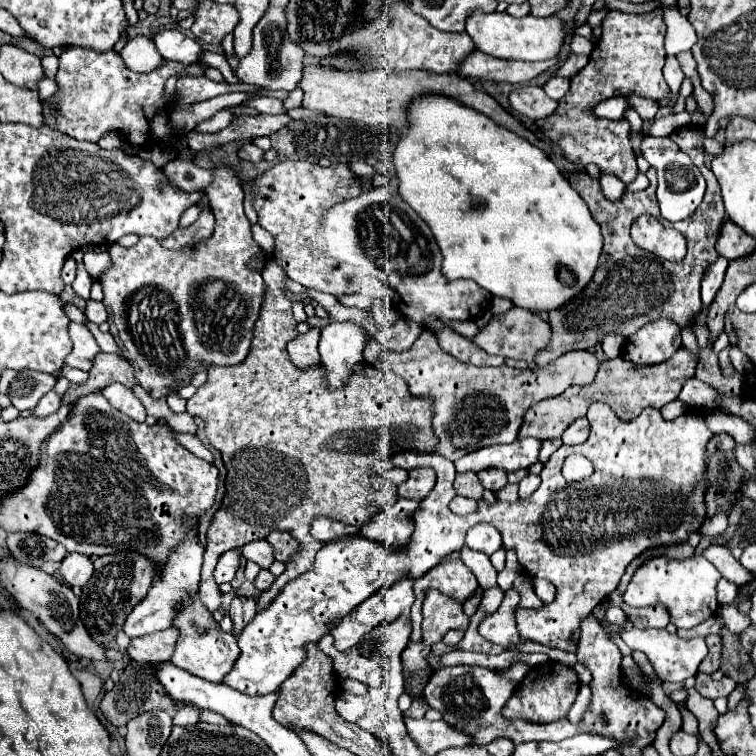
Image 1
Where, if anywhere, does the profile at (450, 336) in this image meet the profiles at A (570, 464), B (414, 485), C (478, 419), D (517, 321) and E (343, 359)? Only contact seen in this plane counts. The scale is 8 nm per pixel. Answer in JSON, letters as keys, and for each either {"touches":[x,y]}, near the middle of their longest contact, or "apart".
{"A":"apart","B":"apart","C":{"touches":[461,360]},"D":{"touches":[485,350]},"E":"apart"}

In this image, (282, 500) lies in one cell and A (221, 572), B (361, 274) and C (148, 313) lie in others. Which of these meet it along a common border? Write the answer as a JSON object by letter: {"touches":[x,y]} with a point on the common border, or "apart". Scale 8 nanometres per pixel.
{"A":{"touches":[218,561]},"B":{"touches":[281,267]},"C":{"touches":[252,331]}}

